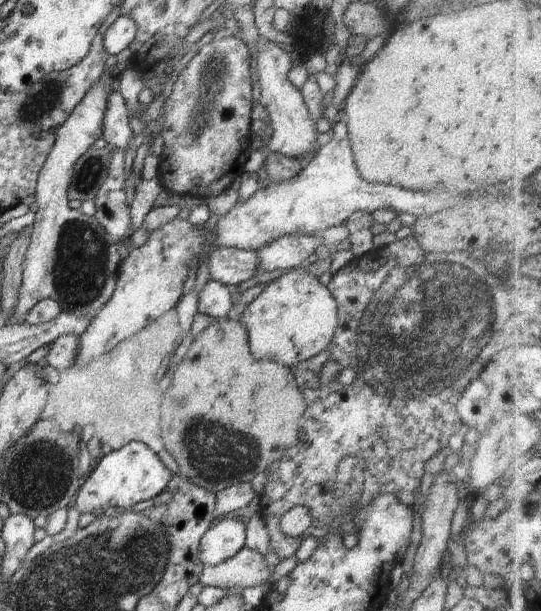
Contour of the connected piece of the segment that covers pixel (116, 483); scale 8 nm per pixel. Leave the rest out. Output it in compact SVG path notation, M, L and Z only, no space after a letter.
M131 442L118 450L112 450L92 466L90 473L81 484L72 506L84 518L102 515L109 507L133 508L141 501L152 499L166 490L172 471L167 469L163 461L159 461L141 442Z

